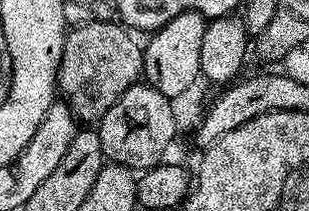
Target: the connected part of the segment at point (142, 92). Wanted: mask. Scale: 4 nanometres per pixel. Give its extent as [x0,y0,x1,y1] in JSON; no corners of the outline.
[96,84,178,172]

